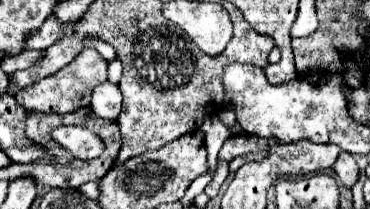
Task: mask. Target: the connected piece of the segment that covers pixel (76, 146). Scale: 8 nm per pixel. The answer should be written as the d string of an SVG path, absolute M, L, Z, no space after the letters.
M58 127L56 131L52 131L52 139L60 147L70 151L76 159L94 159L104 151L104 141L86 127Z

